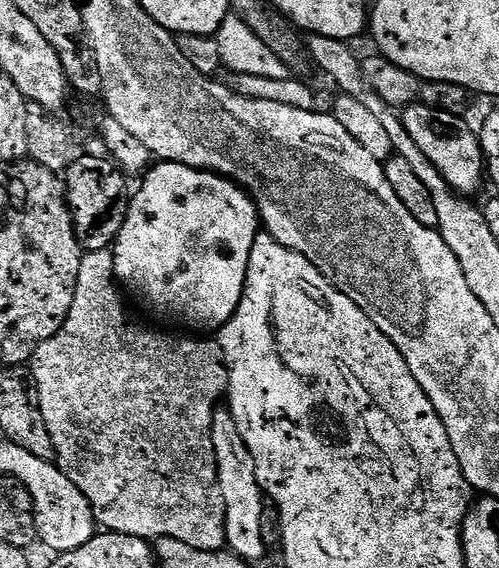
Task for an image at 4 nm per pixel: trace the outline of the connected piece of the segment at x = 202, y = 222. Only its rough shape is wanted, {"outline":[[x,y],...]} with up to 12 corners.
{"outline":[[157,162],[111,245],[149,312],[217,334],[243,298],[257,201]]}

